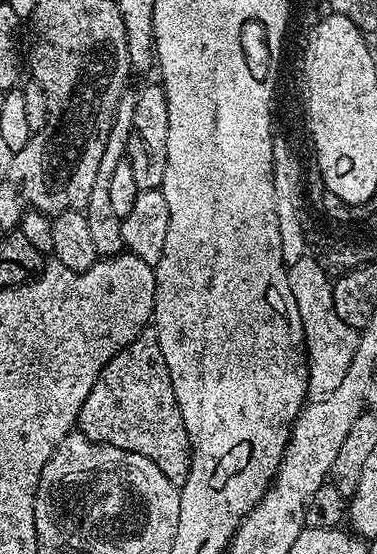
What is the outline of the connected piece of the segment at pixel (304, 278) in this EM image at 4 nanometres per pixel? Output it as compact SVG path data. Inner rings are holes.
M312 255L304 256L298 263L287 266L288 286L294 295L294 303L298 303L298 315L302 315L304 347L308 354L308 397L313 401L330 395L330 391L342 383L346 367L350 367L354 359L358 340L357 330L338 319L338 311L334 311L332 281L324 274L323 267Z

